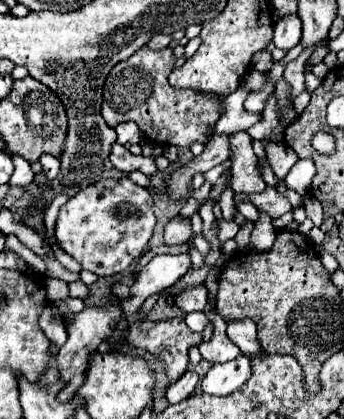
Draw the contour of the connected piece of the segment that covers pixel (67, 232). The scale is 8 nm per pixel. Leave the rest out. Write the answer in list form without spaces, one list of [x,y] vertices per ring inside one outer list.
[[[103,179],[61,205],[55,223],[55,237],[61,249],[83,269],[107,277],[123,273],[145,253],[153,227],[153,199],[145,187],[135,185],[131,179]]]

